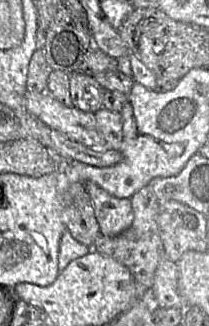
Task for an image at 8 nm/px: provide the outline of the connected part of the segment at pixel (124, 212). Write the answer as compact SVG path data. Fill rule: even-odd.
M88 182L84 186L92 200L102 235L116 236L132 225L134 213L129 198L116 198L92 182Z

